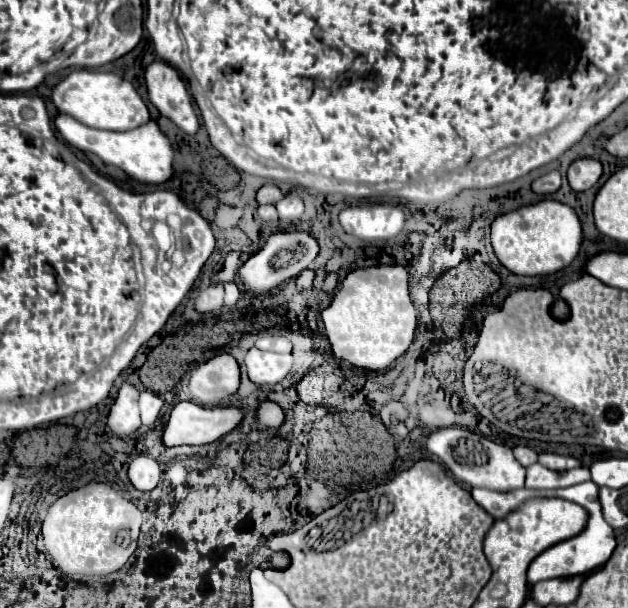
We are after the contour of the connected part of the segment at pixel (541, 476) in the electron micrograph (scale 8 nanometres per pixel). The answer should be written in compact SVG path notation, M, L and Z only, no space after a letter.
M539 463L527 467L527 481L525 487L529 489L561 489L561 487L571 487L583 481L589 481L589 469L587 467L577 467L569 471L551 471Z

